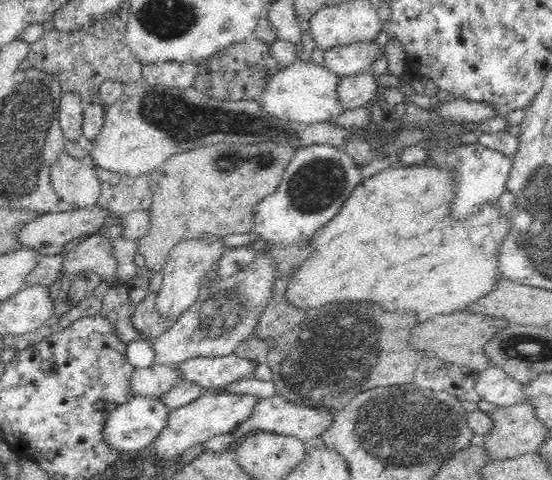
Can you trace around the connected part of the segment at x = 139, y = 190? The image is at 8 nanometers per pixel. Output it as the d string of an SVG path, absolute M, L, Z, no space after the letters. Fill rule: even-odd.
M92 167L96 170L101 185L101 195L97 206L105 209L105 211L109 211L115 220L125 214L136 211L148 211L151 208L153 194L151 193L149 175L129 177L127 175L101 170L99 167Z

